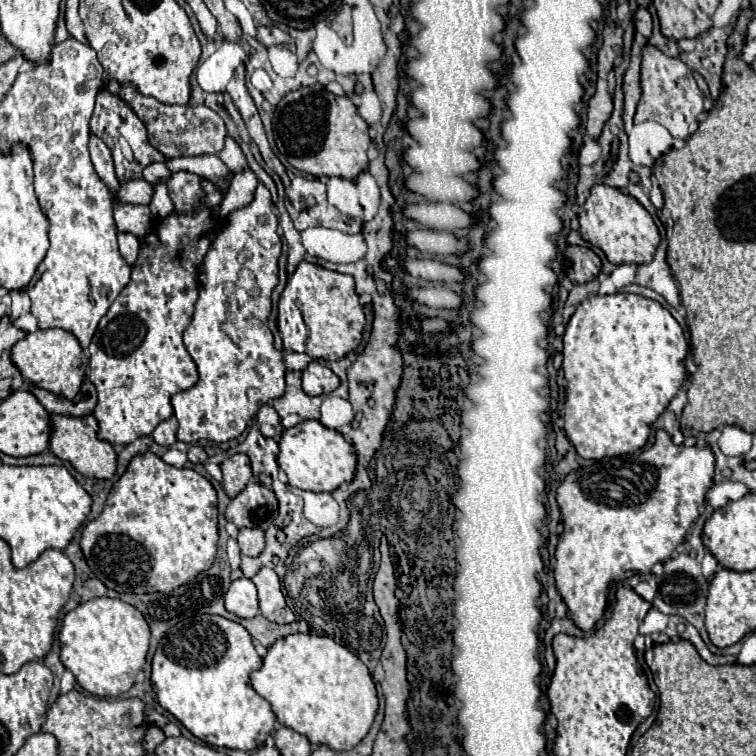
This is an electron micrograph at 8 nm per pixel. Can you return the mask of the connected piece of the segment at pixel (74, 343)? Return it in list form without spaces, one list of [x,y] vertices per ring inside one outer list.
[[[48,328],[48,330],[36,330],[32,334],[26,334],[26,338],[18,340],[12,348],[12,360],[20,368],[22,376],[28,378],[32,384],[58,394],[66,400],[74,400],[80,392],[80,386],[86,376],[88,368],[88,356],[80,348],[80,342],[74,334],[62,330],[62,328]]]

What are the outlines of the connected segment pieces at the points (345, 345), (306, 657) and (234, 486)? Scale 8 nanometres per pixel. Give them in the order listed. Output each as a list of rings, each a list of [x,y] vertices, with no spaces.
[[[300,262],[278,302],[278,330],[286,352],[306,352],[314,360],[340,360],[356,350],[364,330],[364,310],[354,292],[354,278]]]
[[[298,632],[276,640],[268,648],[262,668],[254,670],[250,674],[250,680],[254,690],[270,702],[272,712],[284,726],[306,736],[312,744],[328,744],[330,748],[336,748],[336,750],[354,748],[368,734],[378,710],[376,686],[372,682],[368,668],[348,648],[316,632],[308,632],[308,634]]]
[[[234,454],[232,458],[224,460],[222,464],[222,488],[224,492],[234,498],[238,492],[246,488],[246,484],[252,480],[252,470],[250,470],[250,460],[244,454]]]

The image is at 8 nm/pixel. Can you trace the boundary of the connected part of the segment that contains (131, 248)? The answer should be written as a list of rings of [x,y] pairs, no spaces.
[[[118,234],[118,246],[120,246],[120,254],[124,256],[124,260],[128,264],[134,264],[140,254],[140,240],[132,234]]]

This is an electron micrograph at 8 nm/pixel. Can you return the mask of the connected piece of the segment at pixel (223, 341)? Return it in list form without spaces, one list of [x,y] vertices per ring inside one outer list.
[[[258,184],[254,200],[234,210],[226,216],[218,236],[212,240],[208,254],[202,260],[198,272],[198,300],[192,324],[184,330],[184,344],[198,368],[198,382],[184,392],[172,396],[172,408],[178,418],[178,440],[192,444],[198,440],[228,442],[238,438],[248,426],[250,418],[256,416],[260,406],[284,394],[284,374],[286,366],[282,362],[282,352],[272,344],[272,334],[268,330],[270,316],[270,294],[278,282],[278,259],[282,252],[282,241],[278,236],[278,218],[272,212],[270,192],[264,184]]]

